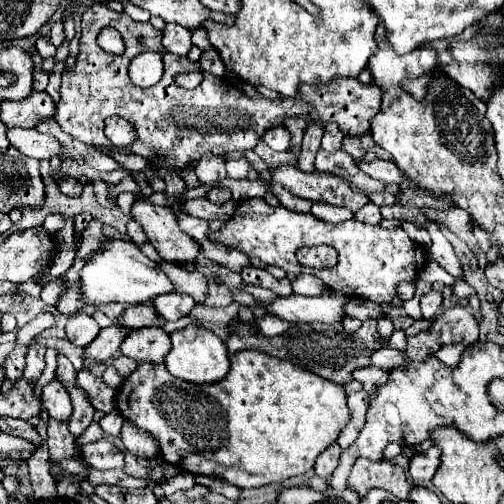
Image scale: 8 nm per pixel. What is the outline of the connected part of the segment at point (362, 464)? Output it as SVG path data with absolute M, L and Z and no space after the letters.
M368 458L356 460L348 478L348 486L356 490L360 498L372 488L382 488L382 490L392 492L400 500L408 500L408 494L414 488L406 472L398 464L392 464L386 460L372 462Z

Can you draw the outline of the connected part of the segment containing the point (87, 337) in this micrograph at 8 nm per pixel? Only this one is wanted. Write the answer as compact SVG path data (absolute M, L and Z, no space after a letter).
M80 312L80 314L74 314L68 318L66 336L76 346L86 348L98 336L98 332L100 332L100 328L98 328L96 320L86 312Z

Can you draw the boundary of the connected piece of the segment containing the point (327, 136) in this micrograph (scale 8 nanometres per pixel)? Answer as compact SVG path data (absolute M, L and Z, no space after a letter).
M328 124L328 126L324 128L322 148L324 148L326 152L342 150L342 140L344 140L344 134L342 134L342 130L340 130L336 124Z

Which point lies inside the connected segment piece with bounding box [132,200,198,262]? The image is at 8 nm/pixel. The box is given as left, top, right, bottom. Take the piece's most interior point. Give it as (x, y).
(159, 223)

